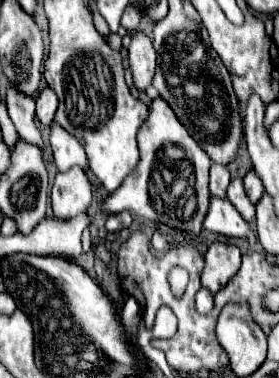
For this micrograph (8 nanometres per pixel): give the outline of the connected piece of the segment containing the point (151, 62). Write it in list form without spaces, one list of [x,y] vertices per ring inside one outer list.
[[[137,32],[137,34],[133,36],[127,52],[129,52],[129,64],[131,64],[131,70],[133,70],[135,88],[137,88],[139,92],[143,92],[143,90],[147,90],[147,86],[149,86],[151,80],[153,80],[157,54],[155,54],[155,50],[153,50],[151,40],[149,40],[143,32]]]

